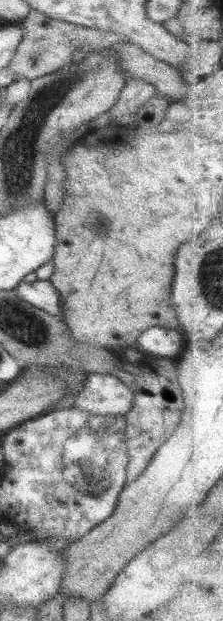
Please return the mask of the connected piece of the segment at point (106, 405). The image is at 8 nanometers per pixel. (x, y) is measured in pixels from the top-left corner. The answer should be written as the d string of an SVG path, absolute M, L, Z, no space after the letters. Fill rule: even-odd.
M94 367L85 374L85 381L75 396L71 409L87 411L91 415L125 416L133 404L129 386L111 374L96 373Z

